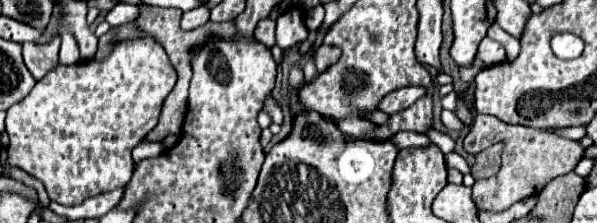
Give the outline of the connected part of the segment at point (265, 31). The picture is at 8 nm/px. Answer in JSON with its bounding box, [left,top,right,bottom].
[254,18,274,48]

